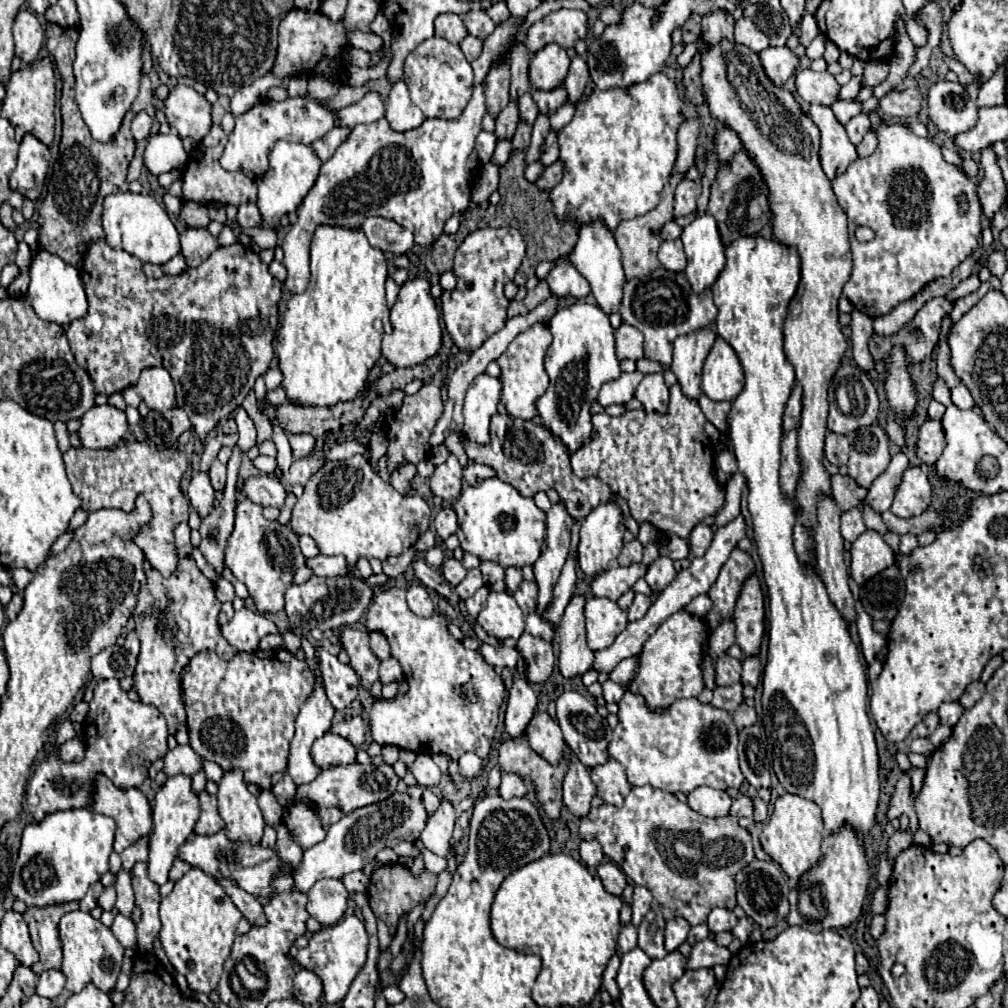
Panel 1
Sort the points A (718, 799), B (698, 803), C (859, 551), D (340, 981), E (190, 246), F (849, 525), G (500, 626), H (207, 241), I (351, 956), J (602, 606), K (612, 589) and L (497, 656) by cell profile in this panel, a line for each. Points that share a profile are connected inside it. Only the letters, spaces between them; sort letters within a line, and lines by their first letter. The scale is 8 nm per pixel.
A B
C
D I
E H
F
G
J
K
L

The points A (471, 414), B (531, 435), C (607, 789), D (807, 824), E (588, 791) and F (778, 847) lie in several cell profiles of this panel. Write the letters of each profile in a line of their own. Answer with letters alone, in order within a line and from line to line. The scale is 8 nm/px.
A
B
C
D F
E

